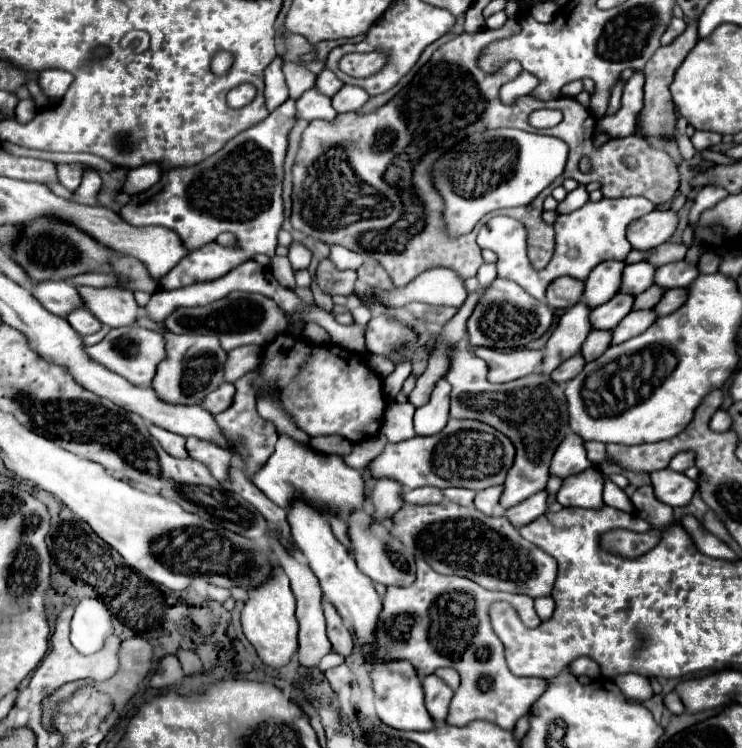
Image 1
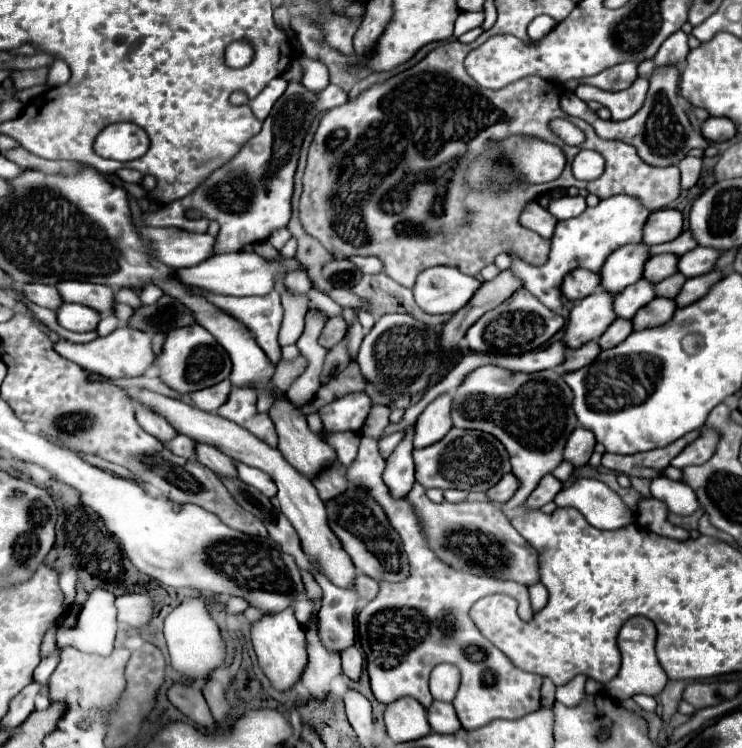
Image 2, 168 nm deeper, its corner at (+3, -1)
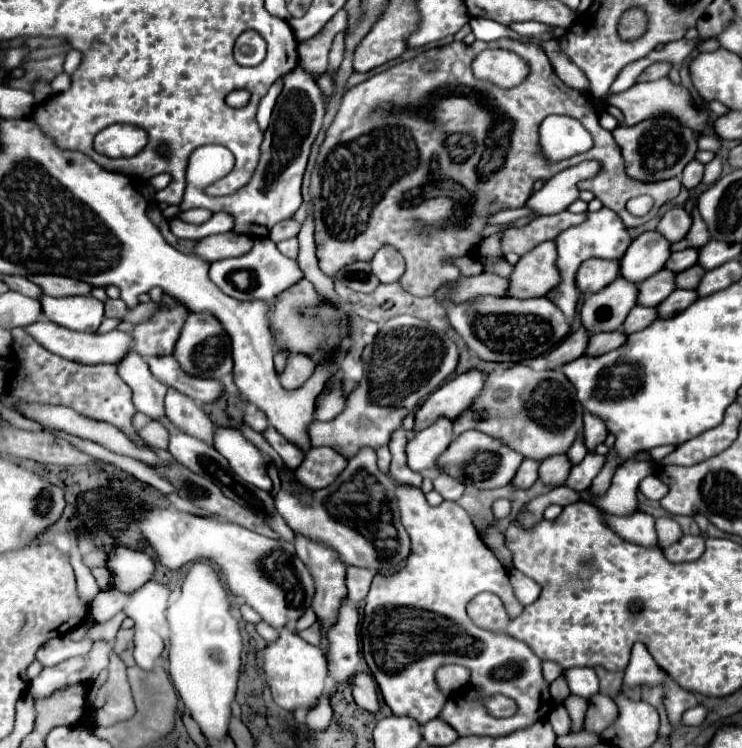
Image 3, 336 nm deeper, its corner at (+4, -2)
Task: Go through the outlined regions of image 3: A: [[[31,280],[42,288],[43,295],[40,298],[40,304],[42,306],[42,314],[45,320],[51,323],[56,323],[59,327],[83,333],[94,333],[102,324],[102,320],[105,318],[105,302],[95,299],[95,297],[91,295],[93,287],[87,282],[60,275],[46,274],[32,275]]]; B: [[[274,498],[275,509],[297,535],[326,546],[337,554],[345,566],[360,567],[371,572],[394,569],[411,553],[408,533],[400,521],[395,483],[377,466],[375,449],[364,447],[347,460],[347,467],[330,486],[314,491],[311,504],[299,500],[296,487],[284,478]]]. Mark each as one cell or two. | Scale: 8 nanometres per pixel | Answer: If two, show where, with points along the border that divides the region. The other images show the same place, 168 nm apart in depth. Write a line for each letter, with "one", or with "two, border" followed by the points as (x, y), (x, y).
A: two, border (43, 294), (57, 297), (90, 294)
B: one

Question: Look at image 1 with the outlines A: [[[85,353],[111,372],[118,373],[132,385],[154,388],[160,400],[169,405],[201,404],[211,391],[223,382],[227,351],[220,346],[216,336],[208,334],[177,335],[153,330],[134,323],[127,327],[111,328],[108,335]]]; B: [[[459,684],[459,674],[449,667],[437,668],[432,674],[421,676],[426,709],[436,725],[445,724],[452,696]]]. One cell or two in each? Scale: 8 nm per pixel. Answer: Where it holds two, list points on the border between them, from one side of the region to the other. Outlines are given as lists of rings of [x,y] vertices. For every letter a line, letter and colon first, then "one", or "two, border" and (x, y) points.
A: two, border (163, 334), (166, 355), (156, 367), (151, 383), (152, 387)
B: two, border (432, 672), (443, 681), (454, 690)

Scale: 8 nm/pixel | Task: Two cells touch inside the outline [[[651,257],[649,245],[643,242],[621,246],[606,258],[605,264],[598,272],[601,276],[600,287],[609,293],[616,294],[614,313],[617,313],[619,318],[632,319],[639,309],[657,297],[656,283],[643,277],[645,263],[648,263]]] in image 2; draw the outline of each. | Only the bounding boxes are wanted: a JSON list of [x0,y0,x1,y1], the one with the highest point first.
[[598,242,651,294],[614,278,657,319]]

